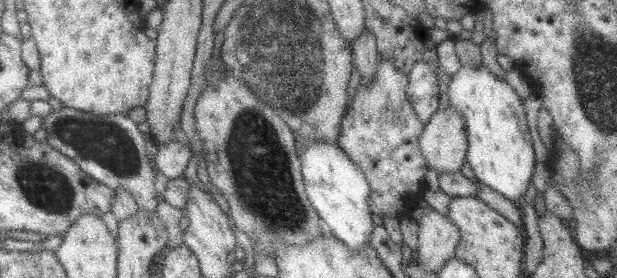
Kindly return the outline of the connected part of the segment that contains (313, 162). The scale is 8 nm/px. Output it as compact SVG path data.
M313 142L298 154L306 193L311 204L326 222L329 232L350 249L359 250L370 242L375 227L369 208L370 184L356 162L336 144Z

